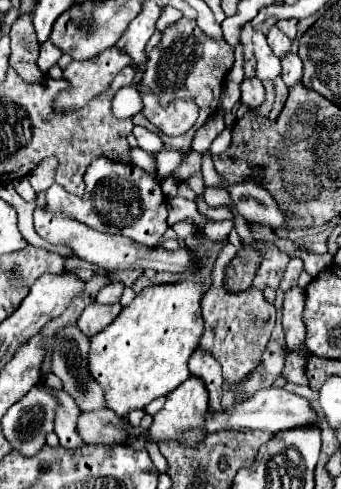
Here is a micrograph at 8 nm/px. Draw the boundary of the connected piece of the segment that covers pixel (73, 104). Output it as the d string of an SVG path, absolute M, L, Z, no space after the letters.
M113 46L95 58L71 62L63 72L63 78L69 80L73 88L55 98L55 108L69 110L85 106L91 98L101 94L101 90L107 90L111 78L115 78L115 74L127 64L131 64L131 58L127 58L119 46Z

